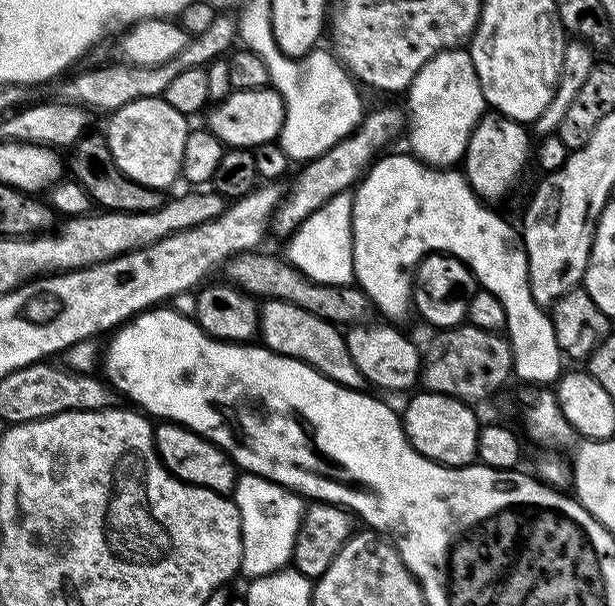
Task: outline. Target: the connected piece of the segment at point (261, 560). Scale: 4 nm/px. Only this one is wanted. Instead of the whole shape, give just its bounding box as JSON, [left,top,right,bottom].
[232,473,303,579]

